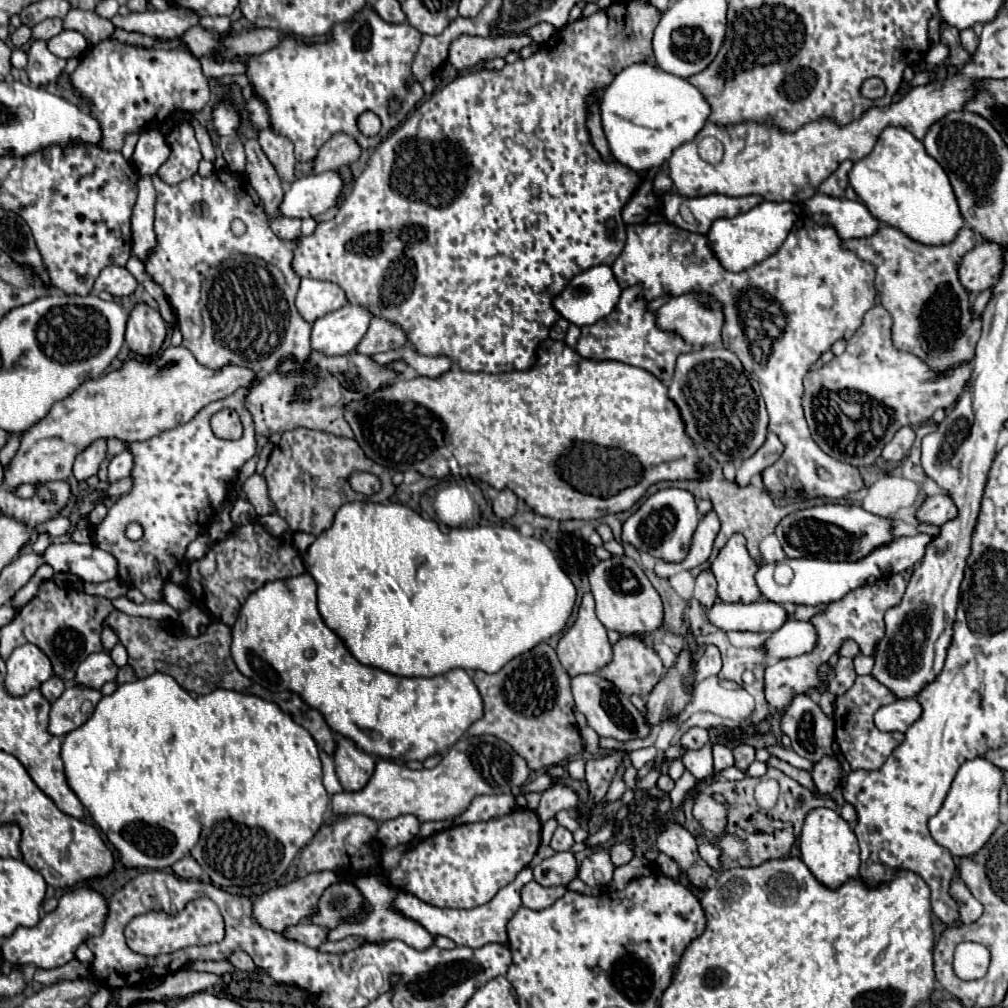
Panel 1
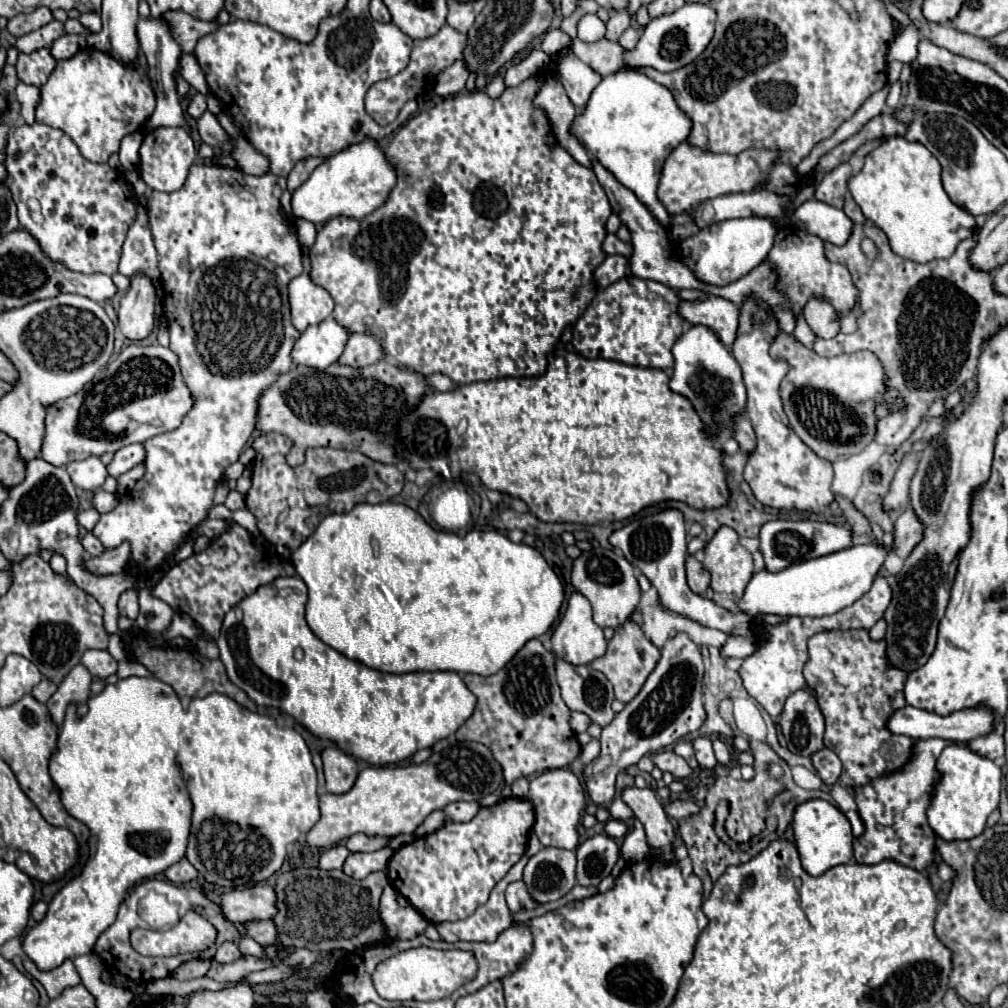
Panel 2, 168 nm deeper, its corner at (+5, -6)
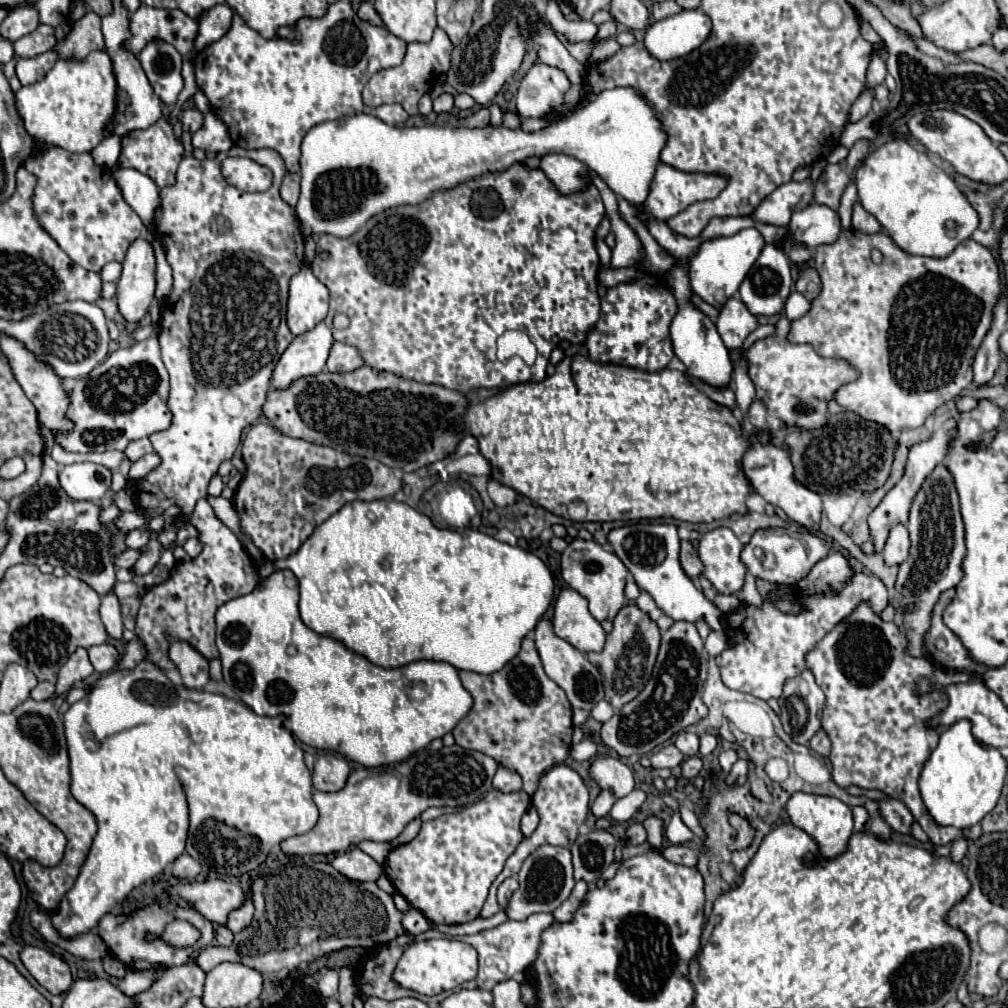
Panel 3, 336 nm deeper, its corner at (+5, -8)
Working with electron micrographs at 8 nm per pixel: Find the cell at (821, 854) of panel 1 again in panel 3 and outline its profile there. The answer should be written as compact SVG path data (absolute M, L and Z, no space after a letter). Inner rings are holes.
M794 792L786 804L786 812L792 818L792 824L808 832L820 846L820 852L824 858L834 858L846 850L848 838L854 832L852 826L852 810L848 804L844 804L838 798L832 796L816 796L806 792Z

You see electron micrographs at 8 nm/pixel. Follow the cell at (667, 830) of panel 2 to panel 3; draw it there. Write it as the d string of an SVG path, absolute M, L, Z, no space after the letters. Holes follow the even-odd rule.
M598 756L590 764L590 778L604 790L612 790L616 798L634 790L632 770L618 758Z

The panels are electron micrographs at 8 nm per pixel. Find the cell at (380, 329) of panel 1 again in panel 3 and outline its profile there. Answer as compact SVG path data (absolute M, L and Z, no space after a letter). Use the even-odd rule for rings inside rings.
M342 342L332 344L330 356L328 356L328 362L326 362L328 372L342 374L342 372L352 372L360 366L364 366L364 360L360 358L356 348L352 348L348 344L342 344Z

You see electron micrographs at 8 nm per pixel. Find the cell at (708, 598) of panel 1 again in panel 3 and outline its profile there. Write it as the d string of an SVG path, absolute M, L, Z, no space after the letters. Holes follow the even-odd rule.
M682 540L682 548L680 548L680 564L684 568L684 572L696 580L700 574L702 574L702 562L694 550L694 546L688 542L688 540Z

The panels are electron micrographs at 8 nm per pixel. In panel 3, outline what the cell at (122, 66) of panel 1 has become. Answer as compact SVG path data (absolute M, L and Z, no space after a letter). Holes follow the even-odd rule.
M92 52L84 62L64 62L58 60L56 66L36 84L22 86L16 92L16 110L24 120L26 132L40 142L50 146L60 146L70 152L90 152L102 138L108 138L108 118L116 110L116 84L110 66L110 56L106 52Z

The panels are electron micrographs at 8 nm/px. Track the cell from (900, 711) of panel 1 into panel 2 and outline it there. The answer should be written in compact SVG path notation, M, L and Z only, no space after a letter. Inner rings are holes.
M904 706L900 710L896 710L890 718L888 718L888 730L892 734L902 734L908 736L912 740L920 740L920 738L946 738L946 740L958 740L958 742L968 742L972 738L984 736L992 730L992 712L984 710L984 708L970 708L964 712L954 712L952 716L938 716L934 712L926 712L926 710L918 710L914 706Z

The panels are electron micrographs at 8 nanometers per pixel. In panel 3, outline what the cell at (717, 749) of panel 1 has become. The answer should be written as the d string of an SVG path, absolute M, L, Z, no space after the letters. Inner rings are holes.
M680 732L674 740L674 746L684 754L684 756L696 756L698 754L698 736L690 732Z

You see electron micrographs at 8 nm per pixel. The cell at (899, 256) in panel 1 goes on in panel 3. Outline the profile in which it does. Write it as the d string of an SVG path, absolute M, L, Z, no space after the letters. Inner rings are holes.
M844 230L834 244L816 248L814 268L822 278L822 292L806 316L790 322L788 342L812 344L818 356L846 360L856 370L856 380L842 384L834 392L834 400L842 408L880 422L892 434L898 434L902 428L922 426L938 406L972 384L976 346L980 346L980 338L988 332L992 306L1002 290L998 264L986 246L964 240L946 258L930 258L904 252L886 232L860 236ZM874 248L884 256L880 264L870 260L870 250Z

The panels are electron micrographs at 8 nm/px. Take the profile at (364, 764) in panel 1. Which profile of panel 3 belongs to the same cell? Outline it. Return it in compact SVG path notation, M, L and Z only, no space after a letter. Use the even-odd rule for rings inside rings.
M320 754L314 770L312 770L312 782L316 790L322 792L336 792L344 788L350 774L348 762L338 754Z

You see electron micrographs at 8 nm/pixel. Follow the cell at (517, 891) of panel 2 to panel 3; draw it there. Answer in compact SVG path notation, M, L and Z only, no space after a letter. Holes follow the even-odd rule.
M506 878L500 886L498 886L498 904L506 906L508 898L512 896L512 892L518 888L518 880L516 878Z

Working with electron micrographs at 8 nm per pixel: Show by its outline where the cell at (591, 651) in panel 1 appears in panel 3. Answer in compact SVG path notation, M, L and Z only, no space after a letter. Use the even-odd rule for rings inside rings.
M564 588L554 606L554 630L560 638L576 646L580 652L600 652L606 632L590 614L588 602L572 588Z

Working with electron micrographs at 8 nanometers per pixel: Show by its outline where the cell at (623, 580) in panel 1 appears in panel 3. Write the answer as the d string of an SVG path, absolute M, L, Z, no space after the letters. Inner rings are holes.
M574 538L566 550L562 552L562 578L568 582L570 588L574 588L580 596L588 600L590 614L602 622L602 620L612 620L618 610L626 604L624 596L624 586L626 586L626 566L620 562L620 558L614 552L604 550L598 542L586 542L582 538Z

